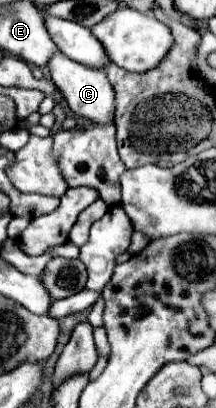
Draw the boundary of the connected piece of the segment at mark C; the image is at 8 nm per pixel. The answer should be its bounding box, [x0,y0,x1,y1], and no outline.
[48,53,116,125]

